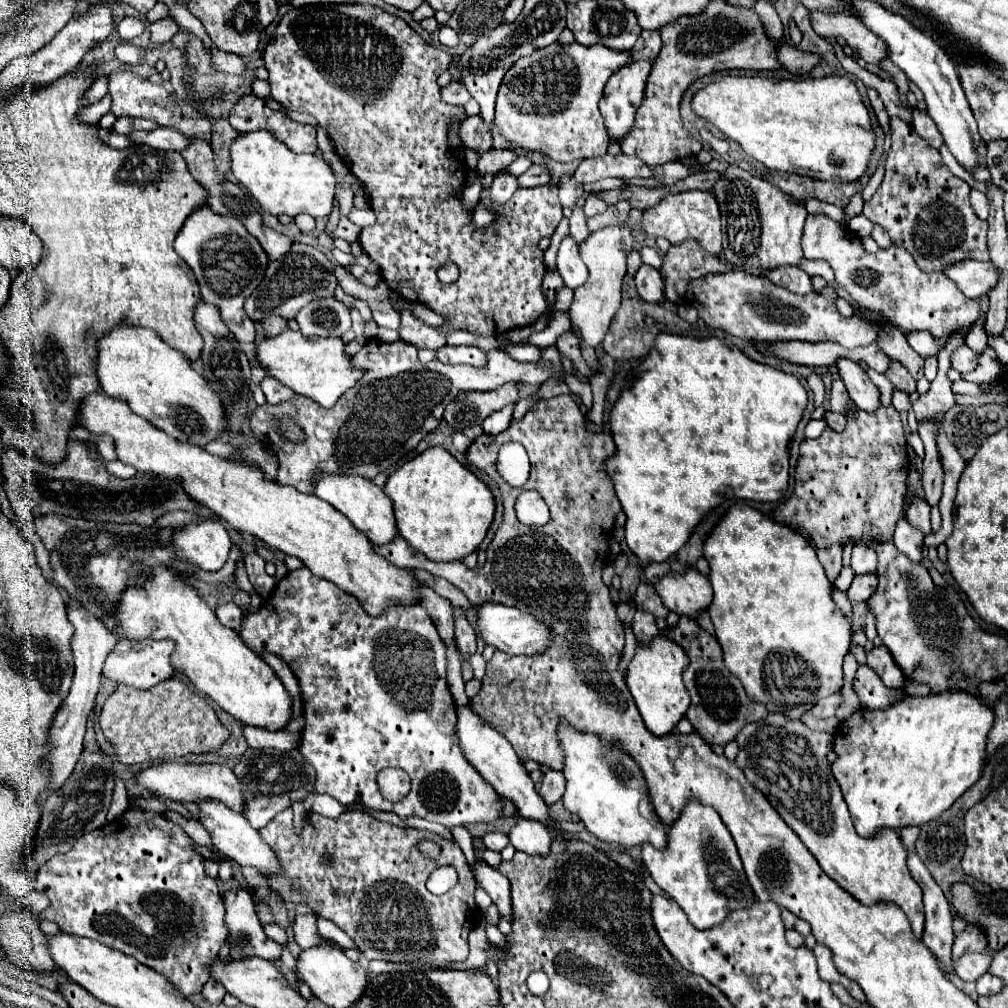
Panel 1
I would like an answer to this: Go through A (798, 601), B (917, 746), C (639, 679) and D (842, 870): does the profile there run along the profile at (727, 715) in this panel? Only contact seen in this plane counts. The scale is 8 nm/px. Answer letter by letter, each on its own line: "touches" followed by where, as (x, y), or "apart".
A: touches (737, 677)
B: apart
C: touches (684, 670)
D: touches (751, 722)

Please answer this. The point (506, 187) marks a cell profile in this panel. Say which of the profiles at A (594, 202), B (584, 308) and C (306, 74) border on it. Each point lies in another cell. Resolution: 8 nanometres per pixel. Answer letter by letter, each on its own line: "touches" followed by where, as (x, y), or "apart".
A: apart
B: apart
C: touches (501, 203)

